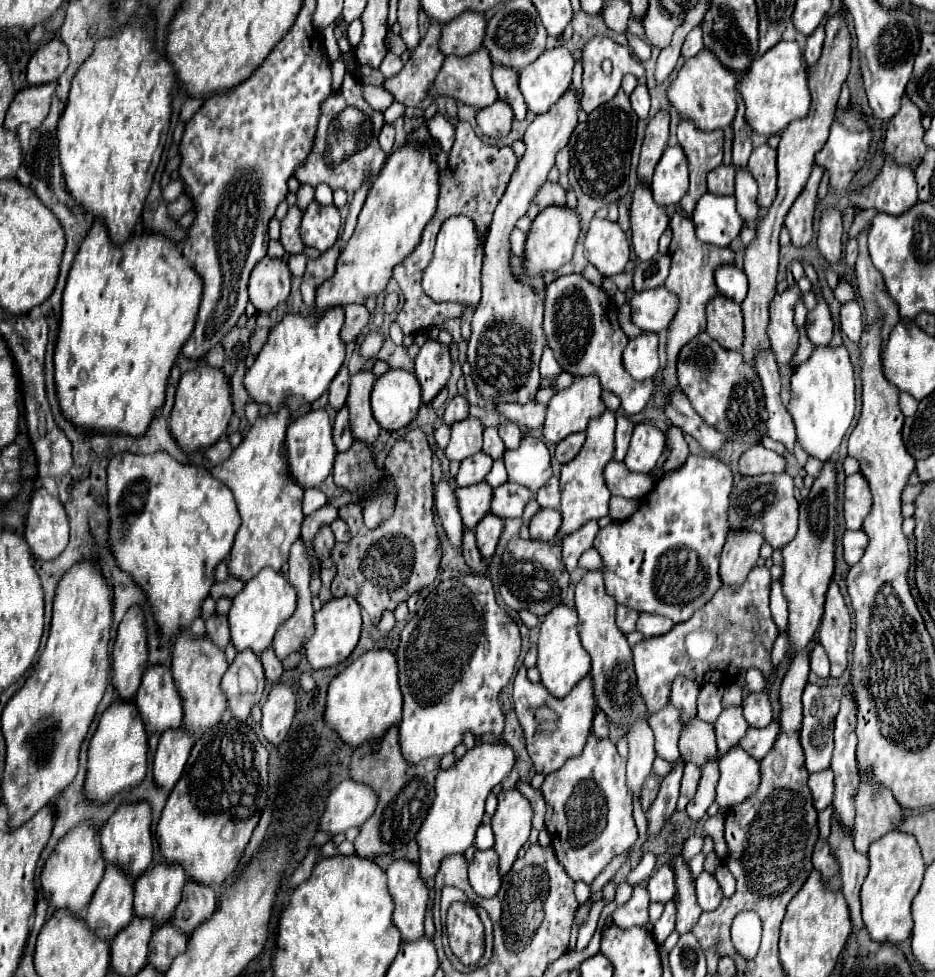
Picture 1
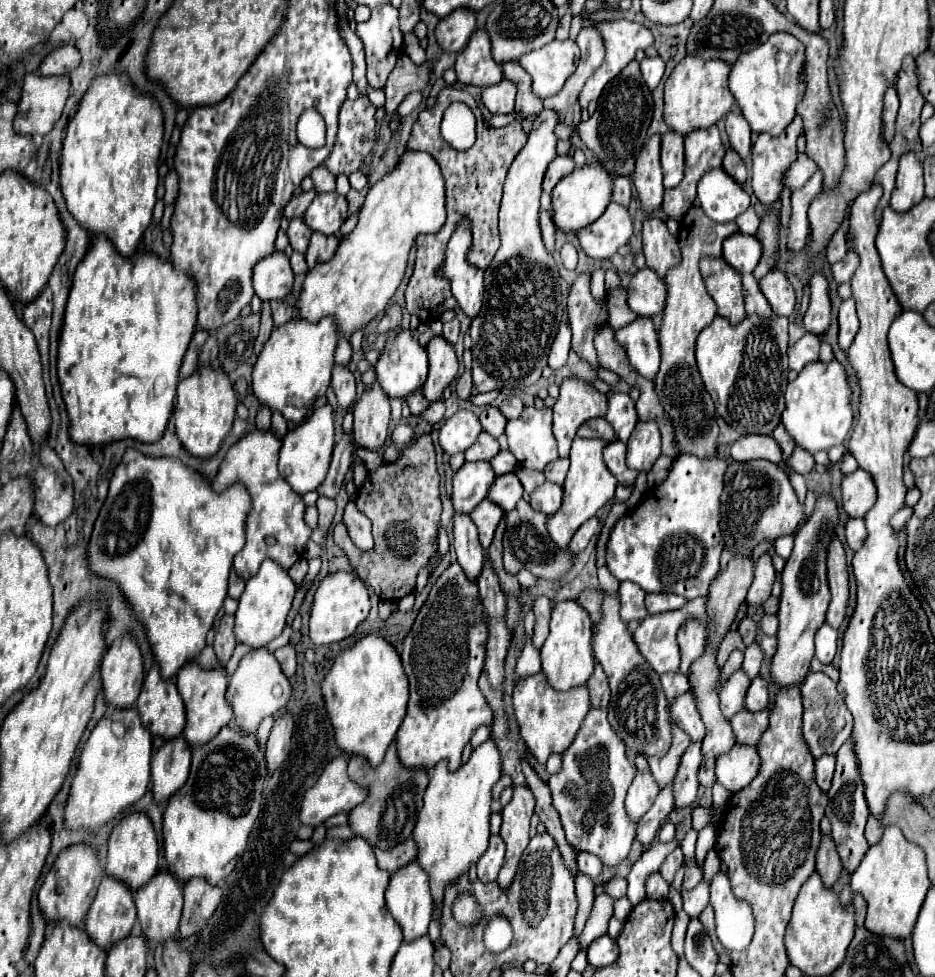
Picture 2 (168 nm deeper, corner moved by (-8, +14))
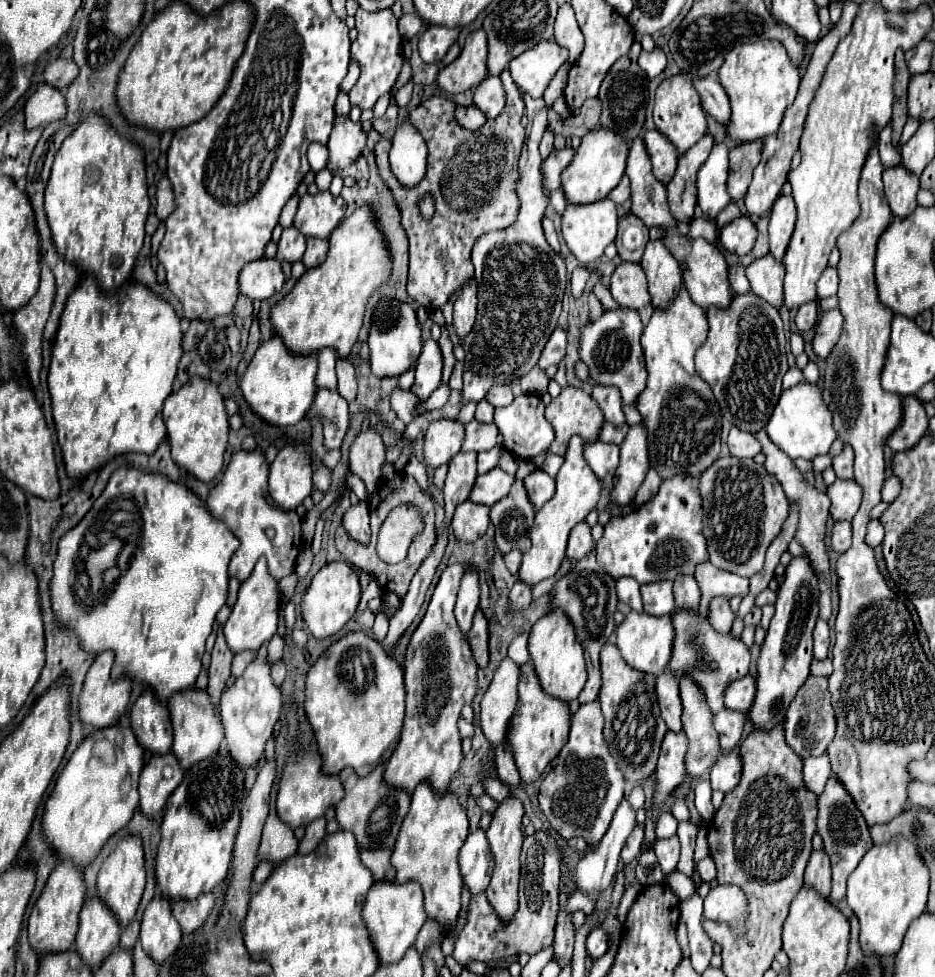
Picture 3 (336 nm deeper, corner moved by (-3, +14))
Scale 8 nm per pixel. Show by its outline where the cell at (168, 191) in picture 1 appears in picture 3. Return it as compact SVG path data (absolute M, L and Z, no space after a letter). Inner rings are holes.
M163 177L157 185L157 205L155 205L155 213L157 217L163 221L167 219L167 215L175 209L175 203L173 203L173 189L171 189L171 183L167 177Z

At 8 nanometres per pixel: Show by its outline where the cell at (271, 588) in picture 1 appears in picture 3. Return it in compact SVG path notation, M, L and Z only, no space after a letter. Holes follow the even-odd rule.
M261 557L257 561L251 577L241 583L239 599L231 611L231 617L227 619L227 623L223 627L229 649L231 651L243 651L243 649L257 651L263 643L267 643L277 631L277 621L279 621L277 609L279 609L279 585L277 585L275 577L271 577L271 573L267 569L267 561L263 561L263 557Z

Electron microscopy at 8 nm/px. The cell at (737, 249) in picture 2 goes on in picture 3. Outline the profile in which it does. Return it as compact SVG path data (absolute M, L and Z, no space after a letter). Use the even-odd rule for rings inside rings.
M747 217L727 223L719 235L723 249L733 255L739 255L739 257L747 255L753 249L755 237L757 237L757 229Z

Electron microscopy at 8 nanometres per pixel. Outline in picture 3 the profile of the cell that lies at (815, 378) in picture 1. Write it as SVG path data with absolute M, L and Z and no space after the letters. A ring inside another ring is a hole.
M807 381L785 389L767 423L767 435L791 459L803 457L811 461L817 455L827 455L831 443L837 439L837 433L833 429L833 415L831 411L827 411L821 389L815 383L807 383Z

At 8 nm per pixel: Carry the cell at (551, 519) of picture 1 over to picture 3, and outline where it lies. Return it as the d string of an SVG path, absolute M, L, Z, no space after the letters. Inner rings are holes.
M535 469L533 473L529 473L525 479L525 489L527 495L531 497L531 503L535 505L535 509L543 507L553 495L555 495L555 479L549 477L545 471Z

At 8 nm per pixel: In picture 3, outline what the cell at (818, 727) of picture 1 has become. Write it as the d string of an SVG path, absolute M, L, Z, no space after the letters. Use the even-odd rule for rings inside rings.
M809 675L803 687L799 687L795 699L791 701L787 709L785 739L799 757L823 755L835 737L835 729L837 729L837 721L835 721L835 711L831 707L831 693L829 693L827 677Z

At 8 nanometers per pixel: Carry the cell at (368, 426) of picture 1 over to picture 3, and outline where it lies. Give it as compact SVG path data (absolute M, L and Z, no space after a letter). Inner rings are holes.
M373 427L361 429L349 447L349 469L351 473L359 475L365 481L367 493L375 493L381 481L383 463L385 463L385 445L381 441L381 435Z

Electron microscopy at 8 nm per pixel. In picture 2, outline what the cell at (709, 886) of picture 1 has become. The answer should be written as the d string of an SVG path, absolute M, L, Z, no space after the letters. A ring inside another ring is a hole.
M716 873L710 883L710 905L716 915L716 933L728 951L744 951L754 935L752 907L736 899L724 873Z

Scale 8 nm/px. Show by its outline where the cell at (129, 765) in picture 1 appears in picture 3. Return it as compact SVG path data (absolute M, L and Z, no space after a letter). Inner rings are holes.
M111 725L107 729L97 729L95 733L87 735L83 739L83 743L71 755L67 765L63 767L61 775L55 781L53 793L49 795L49 799L45 803L43 835L45 835L47 843L51 843L63 859L71 859L77 867L83 867L85 863L89 863L99 853L103 843L113 833L117 833L119 829L123 829L129 823L129 819L133 817L135 807L139 803L137 785L139 785L139 775L143 769L143 747L139 745L139 741L133 733L127 735L125 731L127 729L123 729L121 725Z

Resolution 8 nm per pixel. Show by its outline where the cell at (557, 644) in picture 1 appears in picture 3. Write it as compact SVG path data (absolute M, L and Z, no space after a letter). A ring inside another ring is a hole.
M561 609L547 613L533 625L531 635L529 635L529 653L531 653L535 673L547 695L557 697L561 701L573 701L579 697L587 681L583 647L579 645L575 637L575 627L571 625L569 617Z

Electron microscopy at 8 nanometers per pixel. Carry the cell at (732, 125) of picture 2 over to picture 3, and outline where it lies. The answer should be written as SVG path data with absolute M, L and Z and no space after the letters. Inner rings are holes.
M709 75L709 77L699 79L695 83L695 89L701 95L703 109L709 115L713 115L723 127L727 127L729 125L729 119L731 119L731 105L729 105L729 97L723 91L721 83L717 81L717 77L715 75Z

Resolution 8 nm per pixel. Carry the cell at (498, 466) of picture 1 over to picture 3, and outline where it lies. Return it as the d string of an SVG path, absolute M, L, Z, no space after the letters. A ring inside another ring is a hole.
M495 445L495 449L491 449L491 451L479 453L477 455L477 471L479 471L479 475L489 473L491 469L495 469L499 465L501 453L503 453L503 447L499 447L499 445Z

